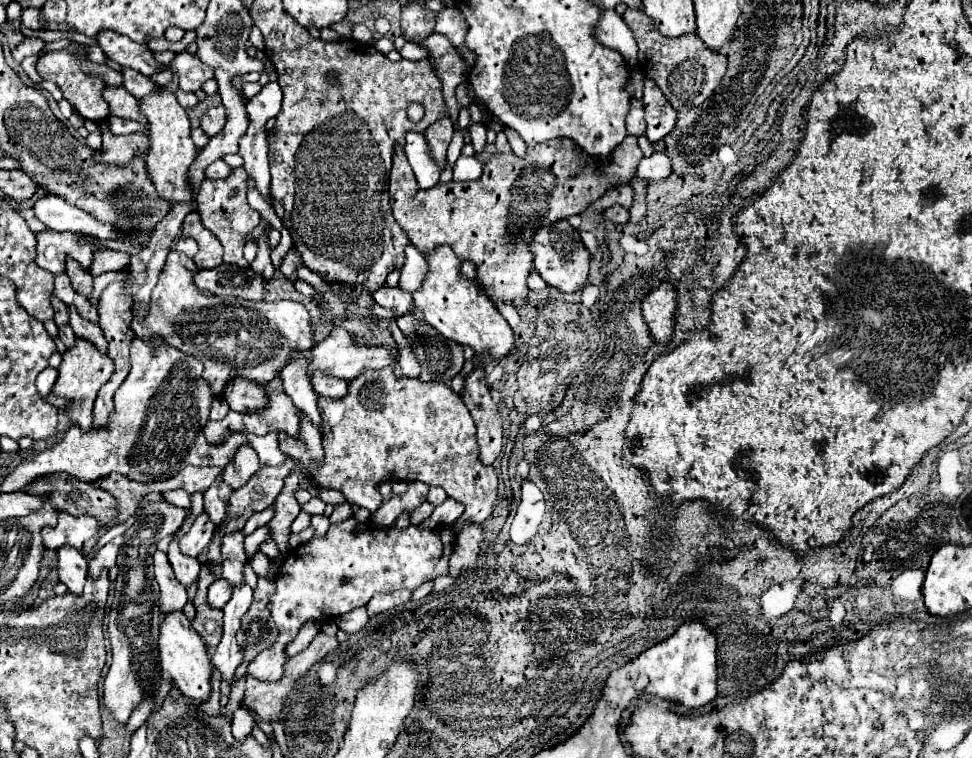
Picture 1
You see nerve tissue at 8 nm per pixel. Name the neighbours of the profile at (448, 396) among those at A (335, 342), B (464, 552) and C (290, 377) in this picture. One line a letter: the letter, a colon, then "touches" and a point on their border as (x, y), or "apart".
A: touches (369, 370)
B: touches (473, 520)
C: touches (321, 414)

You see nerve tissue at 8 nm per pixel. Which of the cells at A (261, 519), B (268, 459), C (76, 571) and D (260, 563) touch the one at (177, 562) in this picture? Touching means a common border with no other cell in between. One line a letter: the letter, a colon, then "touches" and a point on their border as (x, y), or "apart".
A: apart
B: apart
C: apart
D: apart

